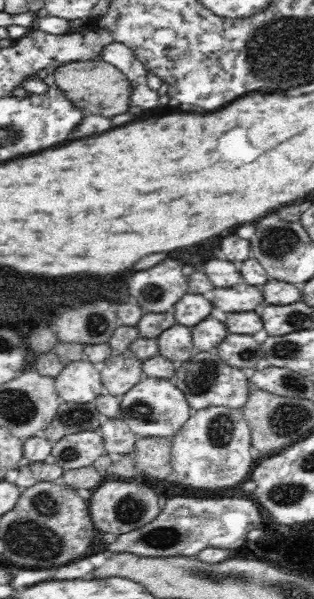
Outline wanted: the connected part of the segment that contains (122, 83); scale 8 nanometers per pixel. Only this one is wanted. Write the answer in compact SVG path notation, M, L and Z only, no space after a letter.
M87 60L60 65L53 71L56 87L73 106L85 113L112 118L131 107L131 82L123 72L105 60Z

